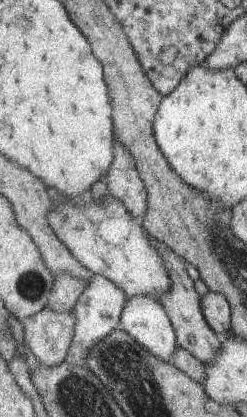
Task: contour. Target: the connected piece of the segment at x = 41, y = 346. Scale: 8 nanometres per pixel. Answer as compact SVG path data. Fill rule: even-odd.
M47 306L23 322L25 343L38 363L48 366L68 361L76 332L74 309L54 310Z

